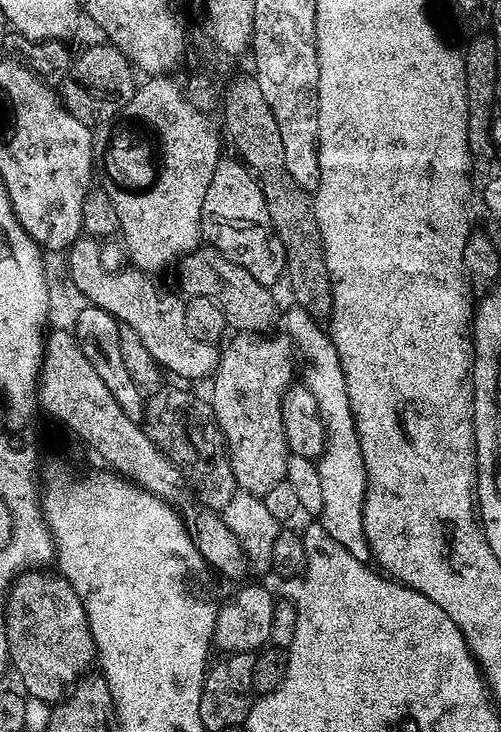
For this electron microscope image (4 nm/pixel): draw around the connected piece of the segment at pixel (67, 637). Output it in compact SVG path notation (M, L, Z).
M32 570L19 577L20 612L12 616L4 608L2 626L8 635L8 658L24 683L23 691L52 706L68 695L76 681L91 669L88 668L91 664L93 667L98 653L78 594L63 576L47 576L44 572L47 571Z

